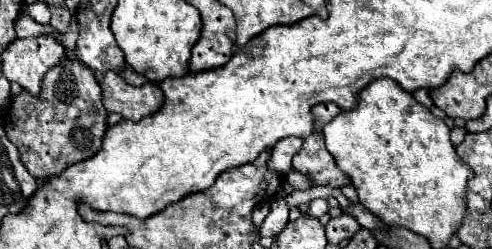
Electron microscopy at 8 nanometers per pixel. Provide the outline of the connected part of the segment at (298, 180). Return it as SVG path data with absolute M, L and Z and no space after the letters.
M291 170L291 172L285 176L285 182L287 182L291 188L295 188L295 190L307 190L307 188L311 188L311 180L309 180L307 176L303 176L301 172L297 172L297 170Z

